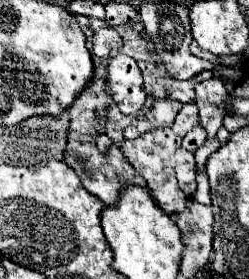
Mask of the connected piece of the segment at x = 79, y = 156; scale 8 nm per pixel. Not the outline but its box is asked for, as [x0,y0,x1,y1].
[63,57,151,207]

